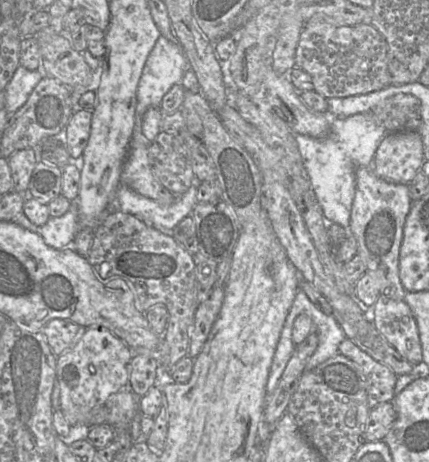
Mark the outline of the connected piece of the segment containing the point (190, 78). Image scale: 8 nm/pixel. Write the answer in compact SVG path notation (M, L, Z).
M160 35L150 51L144 64L136 94L135 125L132 134L133 146L142 147L149 142L142 133L142 119L145 112L152 107L159 107L163 96L177 83L193 93L200 93L200 85L193 70L188 67L186 55L179 43L174 43Z

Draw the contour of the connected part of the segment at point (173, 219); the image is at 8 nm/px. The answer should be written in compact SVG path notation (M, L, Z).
M196 180L185 193L174 195L175 200L169 205L159 204L121 184L116 191L119 211L135 216L164 234L173 234L175 226L191 215L198 203L196 196L200 183Z

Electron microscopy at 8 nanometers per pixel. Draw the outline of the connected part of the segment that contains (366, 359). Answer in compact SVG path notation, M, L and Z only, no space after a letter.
M348 338L339 344L338 353L359 366L371 409L381 403L393 401L397 375L387 365L373 359Z

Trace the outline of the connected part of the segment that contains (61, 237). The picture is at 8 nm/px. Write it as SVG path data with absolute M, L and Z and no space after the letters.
M71 201L71 206L64 215L60 217L50 216L48 221L41 226L32 223L24 212L19 212L11 221L36 232L48 246L54 249L72 246L80 225L77 201Z

